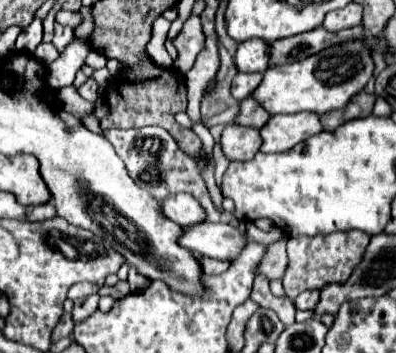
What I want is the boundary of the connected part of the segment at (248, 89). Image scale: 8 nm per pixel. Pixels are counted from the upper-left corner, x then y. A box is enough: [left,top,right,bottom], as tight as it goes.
[231,73,263,101]

